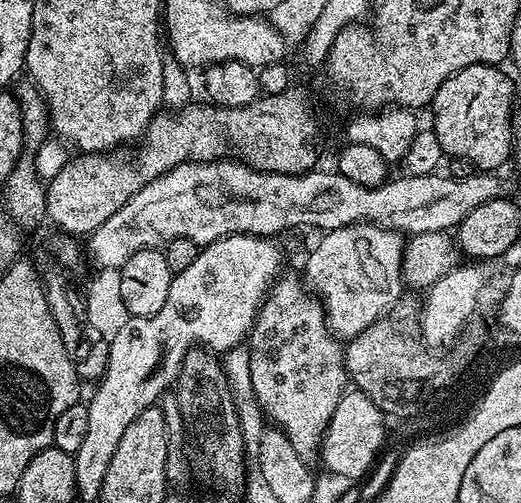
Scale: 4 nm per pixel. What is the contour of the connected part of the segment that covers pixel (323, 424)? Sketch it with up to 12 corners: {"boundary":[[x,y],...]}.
{"boundary":[[299,278],[276,280],[246,340],[260,410],[319,452],[350,380]]}

